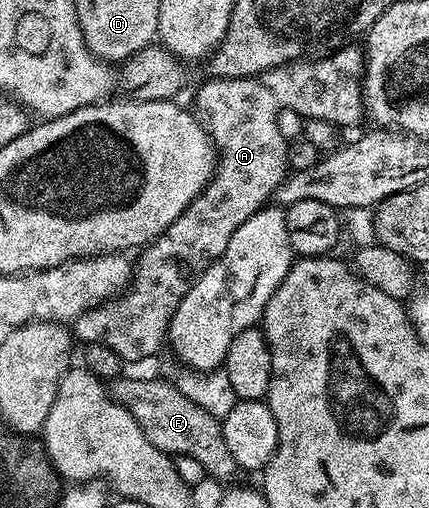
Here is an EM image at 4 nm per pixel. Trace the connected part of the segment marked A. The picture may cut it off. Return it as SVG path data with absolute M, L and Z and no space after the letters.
M348 43L341 49L335 50L333 53L326 54L322 57L314 59L304 59L302 61L290 61L288 65L282 65L276 69L270 69L264 73L258 73L252 77L242 77L241 79L229 79L228 77L216 77L214 79L207 79L207 82L199 89L199 94L195 97L195 105L193 104L194 112L197 114L197 120L203 129L207 132L211 142L214 143L217 150L217 164L215 167L215 174L211 177L211 182L206 185L202 191L197 195L197 199L193 199L193 203L189 203L189 207L185 207L185 211L173 222L168 229L164 231L159 237L156 237L150 245L146 246L138 254L137 260L133 265L133 276L130 285L126 290L118 296L110 298L103 302L102 305L96 305L84 311L82 317L78 317L73 323L73 337L76 342L83 341L84 346L101 344L118 355L122 362L130 363L130 361L143 361L146 357L151 357L159 348L164 348L167 341L167 329L171 326L173 315L177 311L177 307L181 303L181 299L185 299L185 295L191 290L192 282L187 281L187 269L195 269L194 271L202 271L214 263L219 256L225 251L225 247L229 247L229 239L233 239L233 231L237 231L237 227L241 227L243 223L255 212L261 209L267 202L274 198L277 187L281 187L281 183L289 176L289 166L287 164L287 146L288 142L281 135L281 131L277 131L277 115L283 109L292 109L297 111L302 118L312 117L317 120L327 120L336 127L343 127L343 125L355 125L359 121L359 116L364 116L365 106L363 103L363 74L365 72L365 53L362 48L358 49L358 44Z

